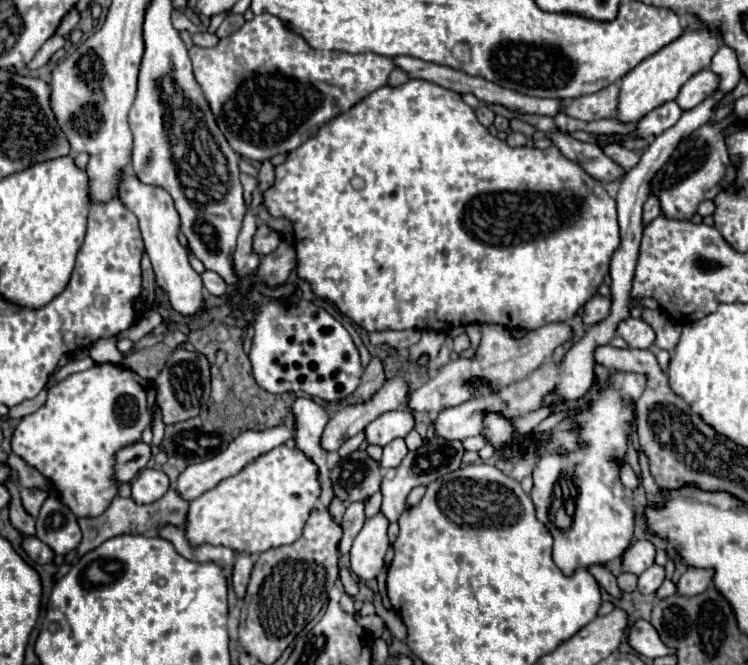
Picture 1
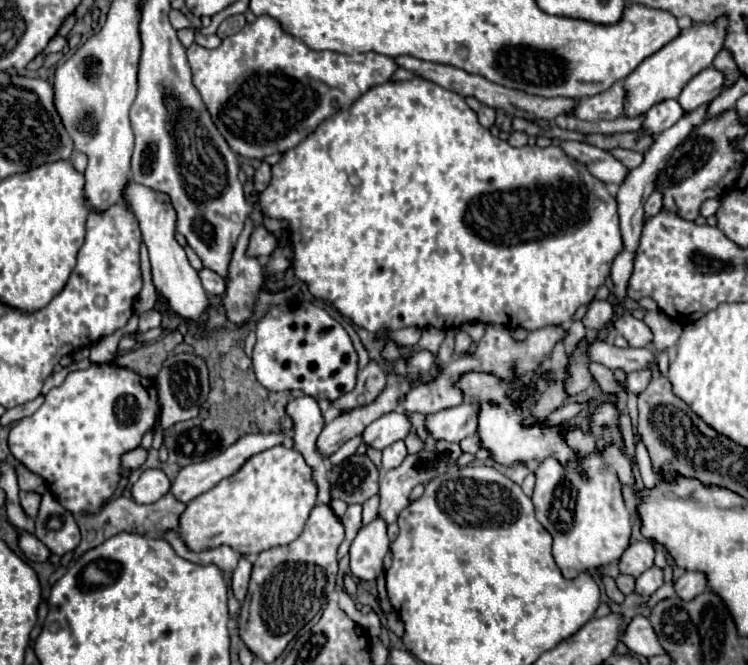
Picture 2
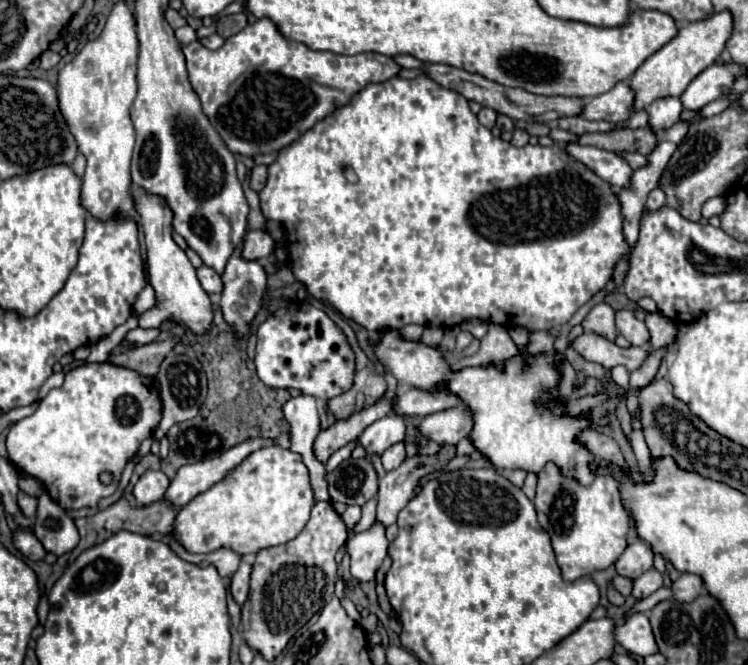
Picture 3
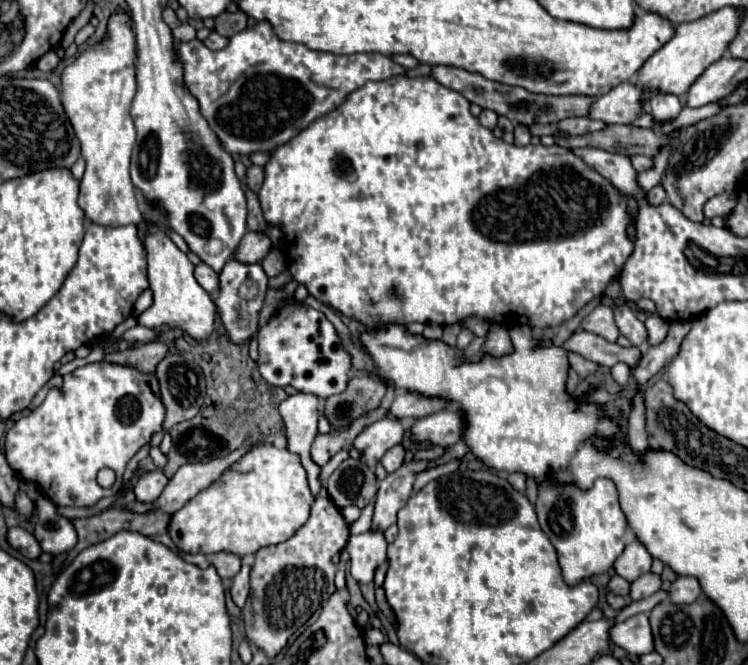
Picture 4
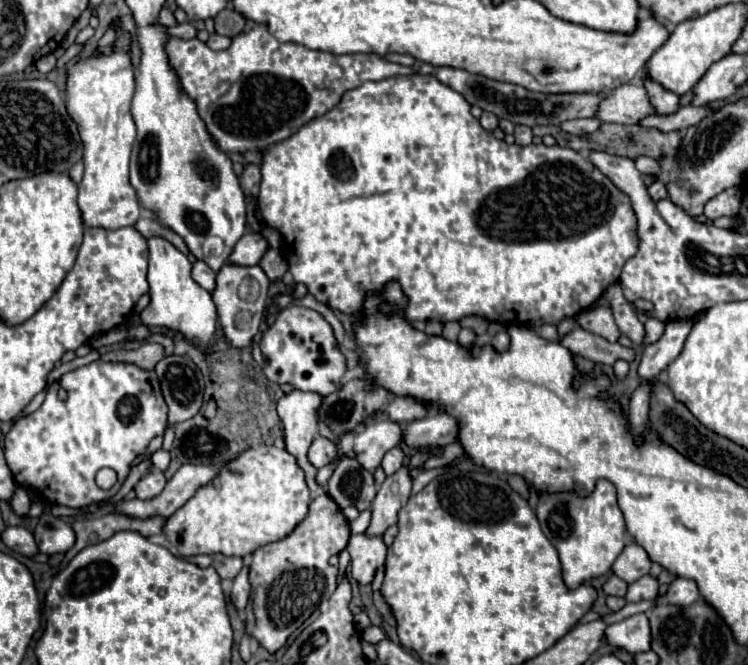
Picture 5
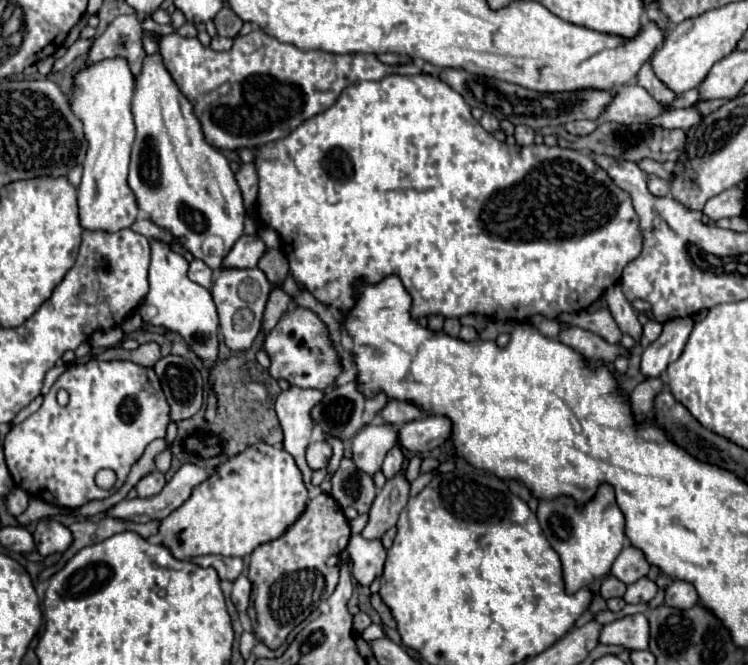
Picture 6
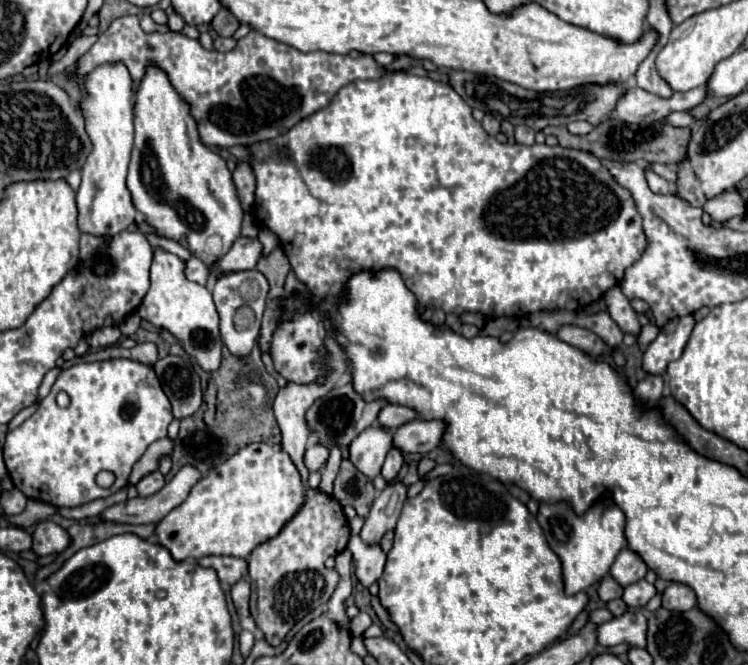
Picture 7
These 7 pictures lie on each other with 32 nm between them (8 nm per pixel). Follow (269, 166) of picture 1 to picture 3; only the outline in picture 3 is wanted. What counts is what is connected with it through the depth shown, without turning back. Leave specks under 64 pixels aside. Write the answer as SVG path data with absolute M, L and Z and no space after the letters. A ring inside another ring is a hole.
M256 166L254 170L252 170L252 176L250 176L250 186L252 186L252 190L256 190L256 192L260 192L262 188L264 188L264 184L266 184L266 180L268 180L268 166Z

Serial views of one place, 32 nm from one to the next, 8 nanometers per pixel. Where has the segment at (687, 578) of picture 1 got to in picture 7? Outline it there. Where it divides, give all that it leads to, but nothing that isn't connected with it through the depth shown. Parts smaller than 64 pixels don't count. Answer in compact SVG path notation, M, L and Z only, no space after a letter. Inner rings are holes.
M672 582L666 590L664 590L664 600L662 600L664 608L676 608L678 612L686 612L688 608L696 606L696 594L690 586L682 584L682 582Z

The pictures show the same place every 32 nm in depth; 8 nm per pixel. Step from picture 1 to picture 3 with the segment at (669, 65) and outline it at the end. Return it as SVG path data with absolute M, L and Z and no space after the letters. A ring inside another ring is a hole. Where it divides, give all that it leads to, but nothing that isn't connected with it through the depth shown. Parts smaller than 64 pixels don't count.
M718 12L716 16L712 16L712 20L690 22L688 26L680 28L678 34L664 48L660 48L660 52L654 52L648 60L644 60L644 64L628 80L628 86L634 90L632 110L644 110L658 98L678 98L680 92L684 92L684 88L704 68L708 68L720 58L720 54L724 52L724 44L728 40L728 32L732 32L732 16L728 16L728 12Z

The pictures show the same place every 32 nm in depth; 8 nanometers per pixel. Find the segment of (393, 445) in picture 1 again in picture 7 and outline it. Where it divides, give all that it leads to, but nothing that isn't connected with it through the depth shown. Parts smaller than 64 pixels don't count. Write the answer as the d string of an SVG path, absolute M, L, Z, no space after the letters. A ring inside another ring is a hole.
M392 448L392 450L388 452L388 456L386 456L386 460L384 460L384 466L382 466L382 476L384 476L386 480L394 480L394 478L398 476L398 472L400 472L402 464L404 464L402 452L400 452L398 448Z

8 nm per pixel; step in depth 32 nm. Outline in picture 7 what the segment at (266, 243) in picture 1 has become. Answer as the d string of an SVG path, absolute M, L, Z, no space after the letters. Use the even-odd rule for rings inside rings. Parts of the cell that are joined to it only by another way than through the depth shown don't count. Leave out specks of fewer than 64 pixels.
M240 236L234 246L224 254L218 262L218 272L238 272L238 270L252 270L262 256L262 244L258 238Z

